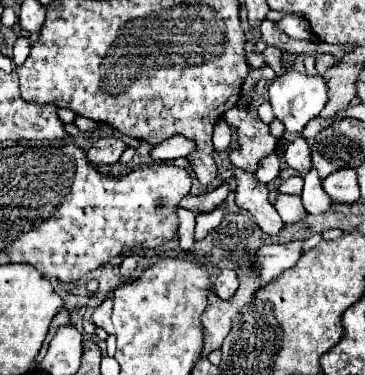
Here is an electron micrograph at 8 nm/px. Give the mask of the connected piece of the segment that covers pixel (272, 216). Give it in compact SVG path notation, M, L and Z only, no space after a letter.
M232 169L232 175L236 179L236 205L250 211L264 233L278 235L284 227L284 221L278 217L272 203L268 201L266 185L260 183L254 173L242 169Z

